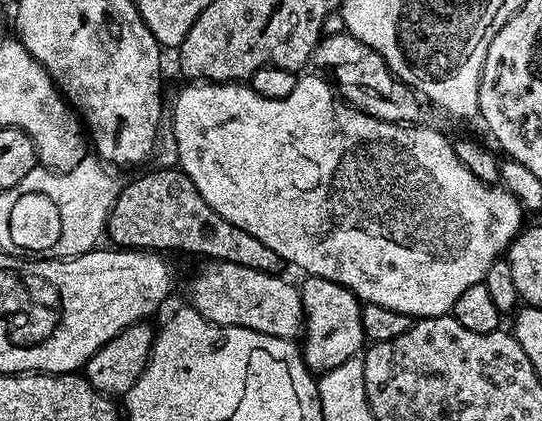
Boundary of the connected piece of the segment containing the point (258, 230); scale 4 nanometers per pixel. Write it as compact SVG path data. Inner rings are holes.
M323 76L303 77L297 80L294 91L286 99L266 99L258 95L244 83L188 83L176 97L172 105L172 129L170 135L175 138L178 147L176 160L179 168L198 187L198 195L230 223L250 231L254 239L262 239L270 251L280 256L281 262L297 265L305 269L305 274L330 279L339 285L345 285L355 293L361 302L390 307L390 311L402 311L407 317L443 317L451 314L452 304L466 291L466 287L481 284L495 261L501 260L502 254L515 241L525 224L526 210L520 203L514 203L514 196L507 188L488 193L488 221L486 221L486 195L480 187L480 180L459 161L455 154L455 144L447 141L436 129L423 129L420 123L397 123L374 119L361 109L353 109L338 96L337 90Z

